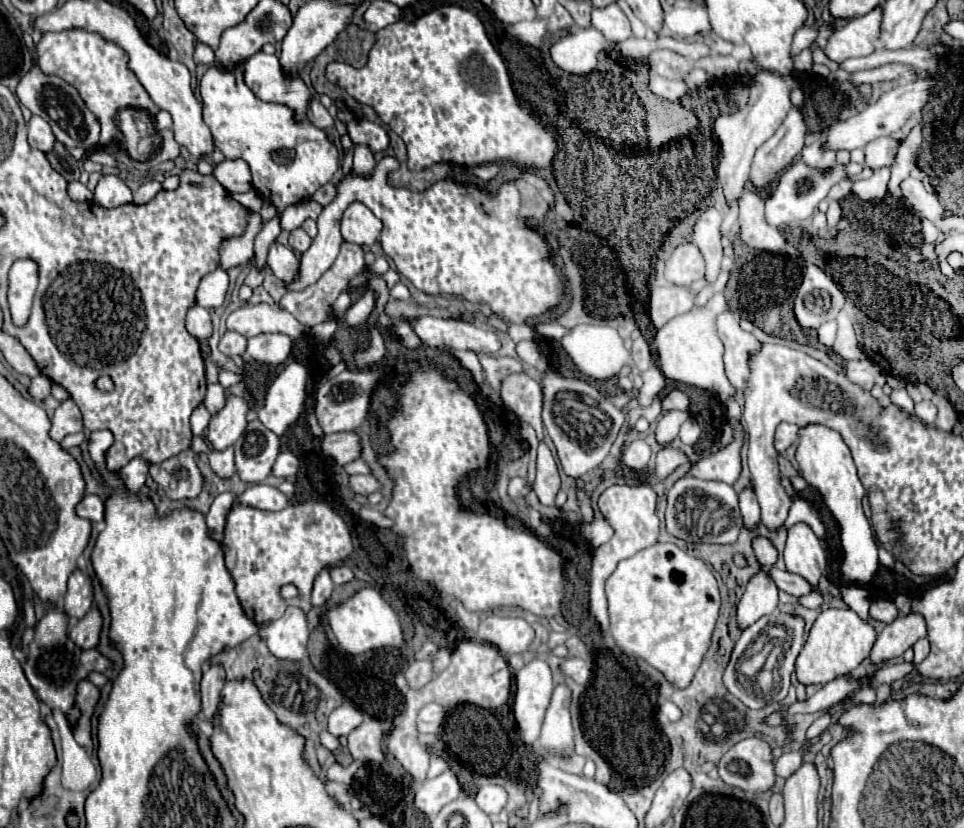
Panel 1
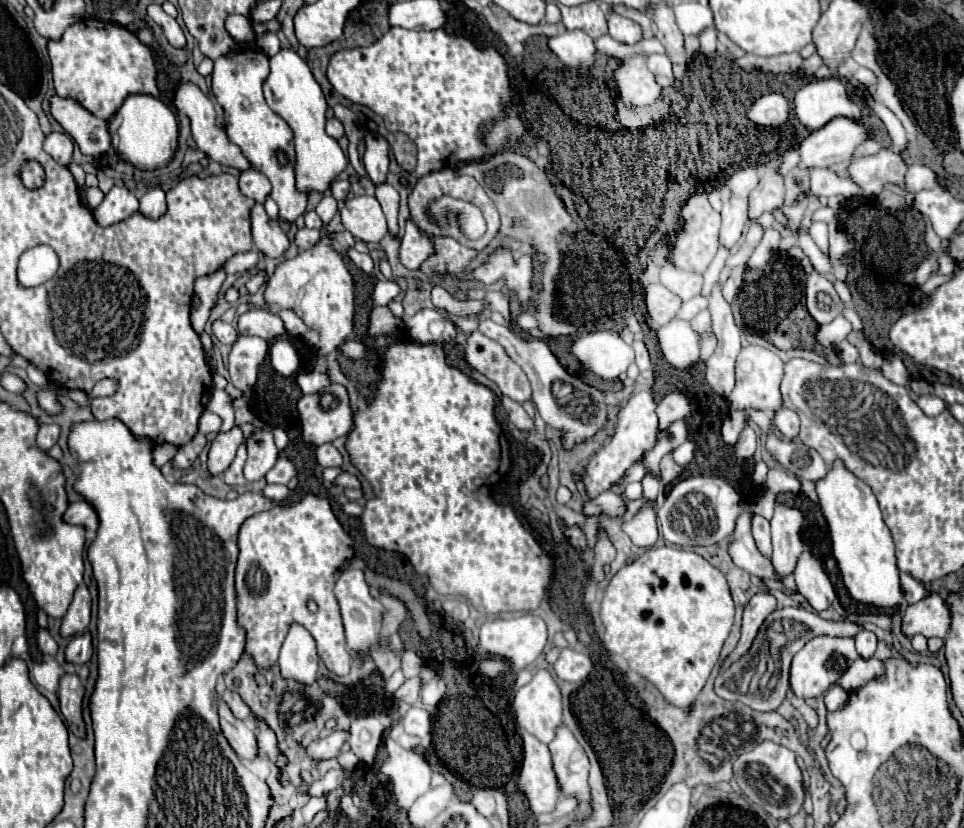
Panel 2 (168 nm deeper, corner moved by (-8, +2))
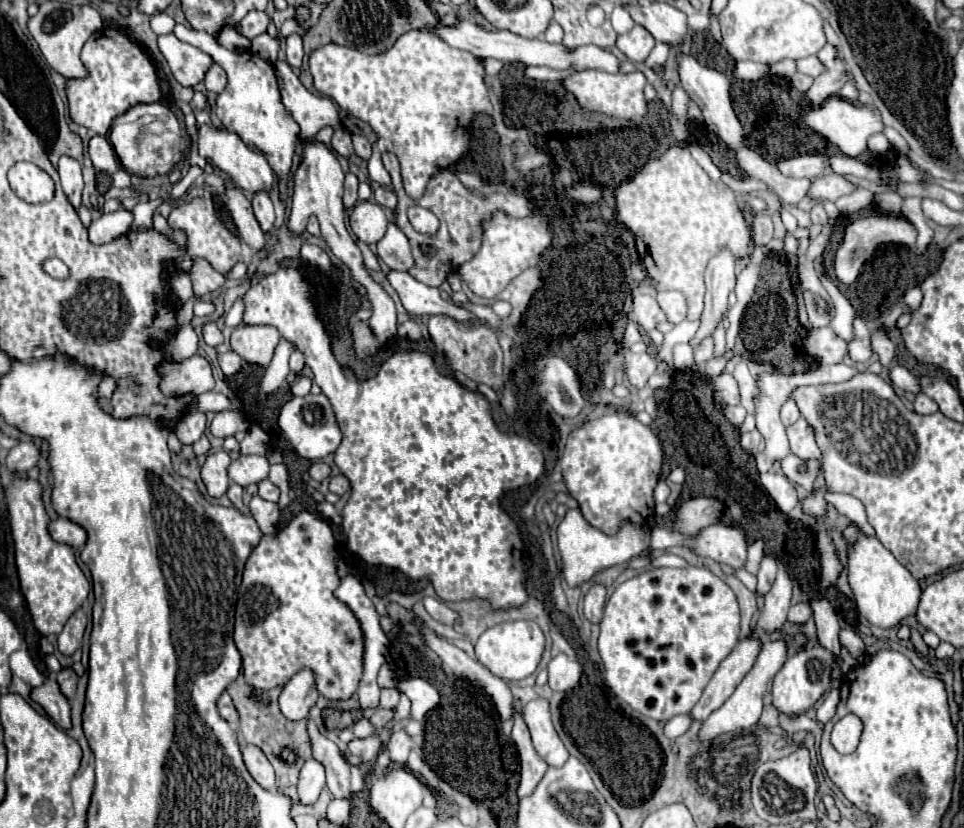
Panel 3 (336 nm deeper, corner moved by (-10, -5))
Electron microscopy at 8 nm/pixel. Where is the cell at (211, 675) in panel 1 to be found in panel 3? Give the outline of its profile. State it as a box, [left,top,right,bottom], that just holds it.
[241,743,275,789]

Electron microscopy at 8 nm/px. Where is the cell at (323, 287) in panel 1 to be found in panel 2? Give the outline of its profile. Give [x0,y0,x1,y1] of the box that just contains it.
[279,310,307,338]

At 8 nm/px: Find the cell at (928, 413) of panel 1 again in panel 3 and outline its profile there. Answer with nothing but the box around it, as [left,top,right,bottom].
[915,393,939,415]

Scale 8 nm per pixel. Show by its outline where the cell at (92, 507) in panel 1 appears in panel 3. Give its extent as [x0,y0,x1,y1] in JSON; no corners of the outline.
[49,519,87,549]

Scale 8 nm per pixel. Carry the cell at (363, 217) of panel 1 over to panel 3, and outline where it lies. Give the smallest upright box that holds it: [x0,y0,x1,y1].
[349,201,387,245]

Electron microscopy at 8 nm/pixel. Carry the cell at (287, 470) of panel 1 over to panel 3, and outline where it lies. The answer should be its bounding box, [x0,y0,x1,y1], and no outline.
[259,479,281,501]

